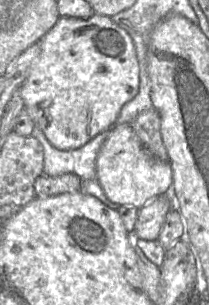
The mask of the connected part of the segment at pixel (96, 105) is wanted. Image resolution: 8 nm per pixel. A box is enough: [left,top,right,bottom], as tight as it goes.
[19,17,139,150]

